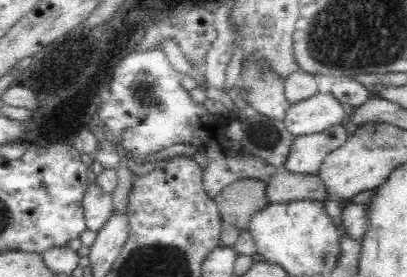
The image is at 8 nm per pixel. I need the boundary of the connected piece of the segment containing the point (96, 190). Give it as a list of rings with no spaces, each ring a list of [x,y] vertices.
[[[90,181],[86,184],[81,197],[85,229],[98,231],[100,226],[110,217],[112,207],[112,194],[96,182]]]

